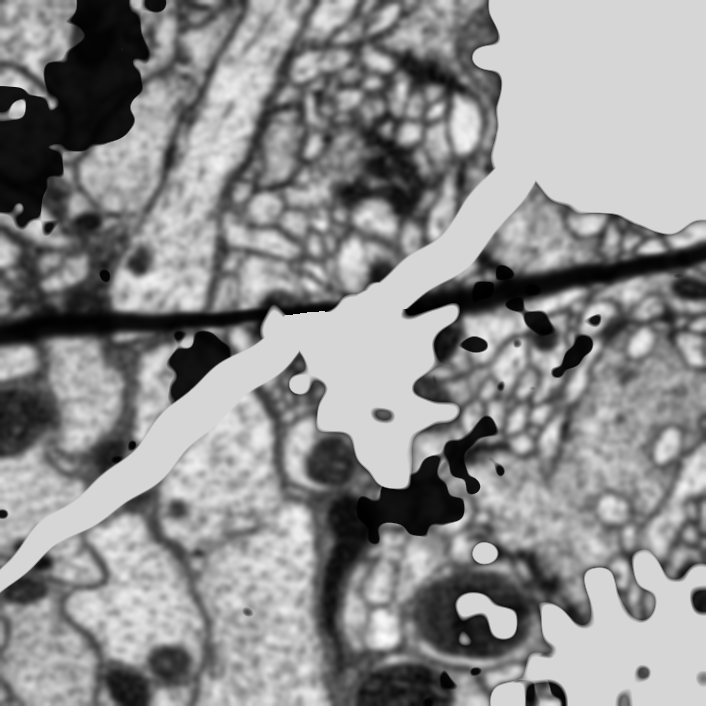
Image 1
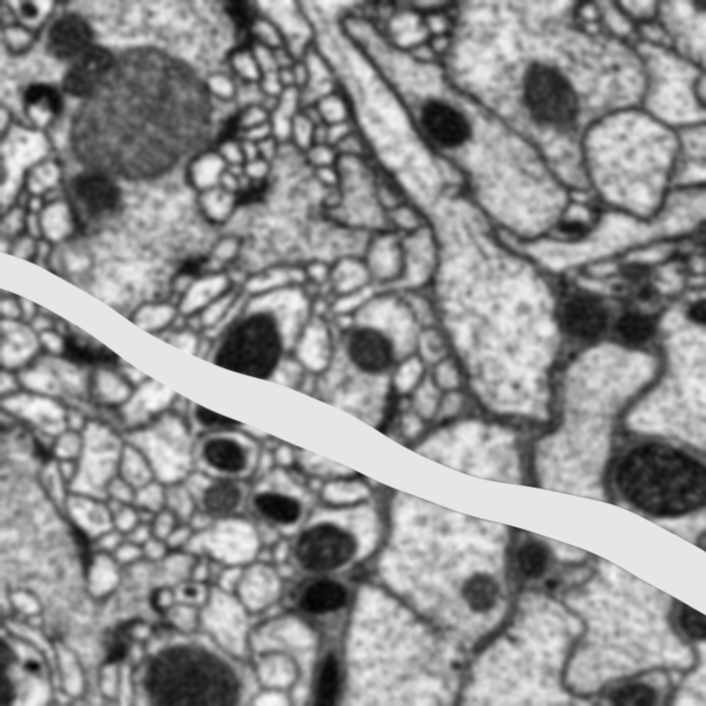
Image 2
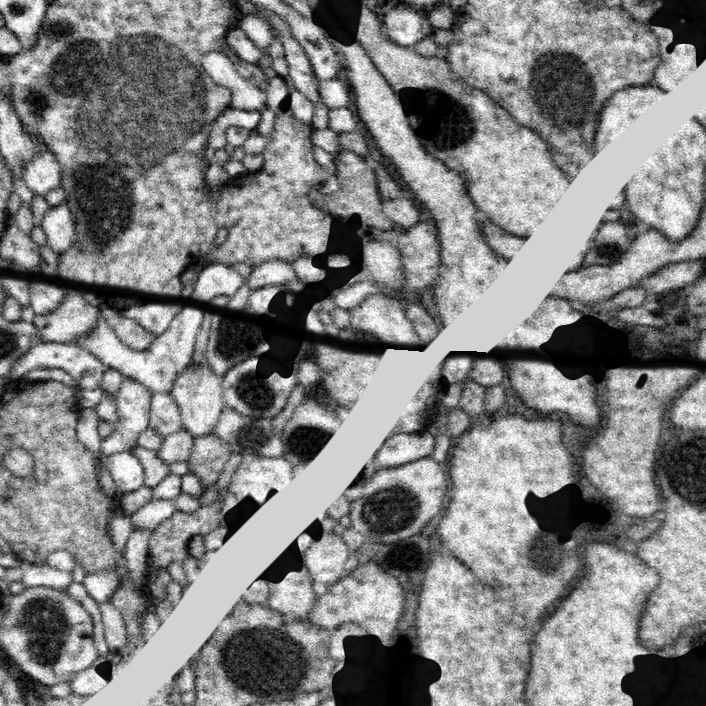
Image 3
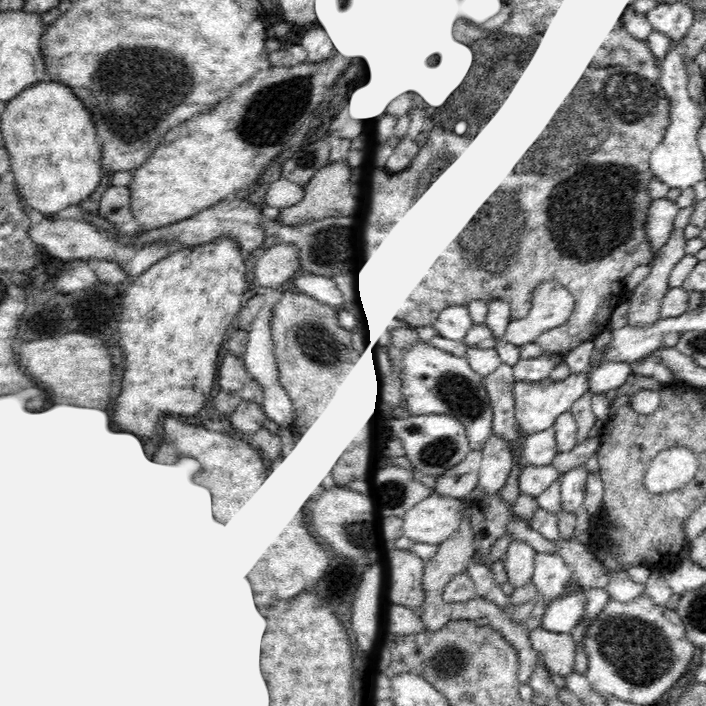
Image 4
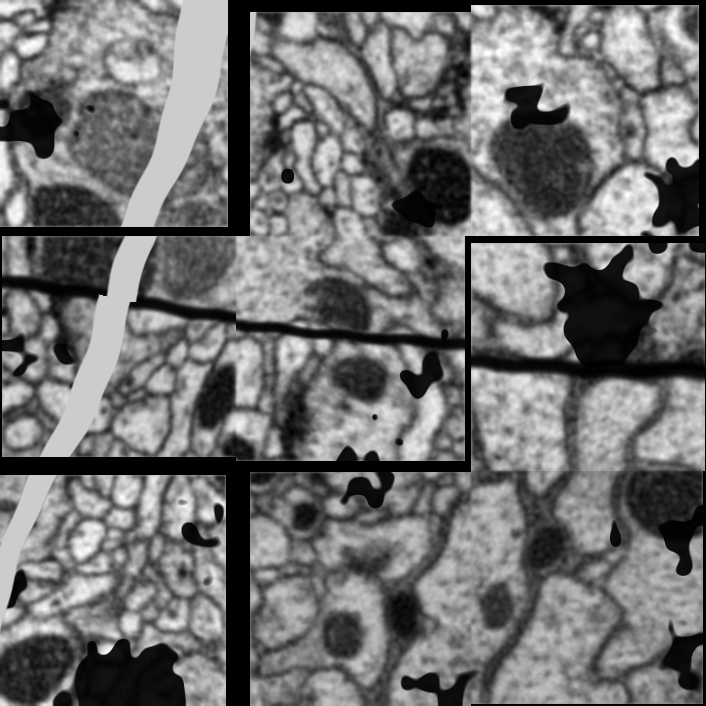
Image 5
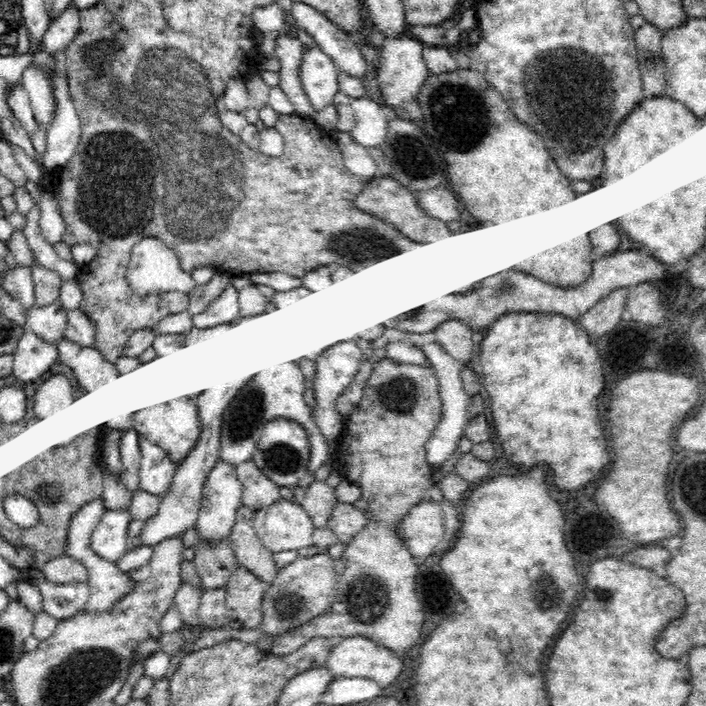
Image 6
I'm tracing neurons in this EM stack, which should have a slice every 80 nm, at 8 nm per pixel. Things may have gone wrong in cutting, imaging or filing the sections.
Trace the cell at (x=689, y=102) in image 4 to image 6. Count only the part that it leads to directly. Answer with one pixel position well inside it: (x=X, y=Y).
(x=37, y=83)

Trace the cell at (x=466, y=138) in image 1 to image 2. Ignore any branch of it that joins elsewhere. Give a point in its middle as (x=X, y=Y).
(x=204, y=172)

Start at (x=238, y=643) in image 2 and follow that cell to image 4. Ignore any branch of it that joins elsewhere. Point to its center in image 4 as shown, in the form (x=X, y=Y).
(x=450, y=558)

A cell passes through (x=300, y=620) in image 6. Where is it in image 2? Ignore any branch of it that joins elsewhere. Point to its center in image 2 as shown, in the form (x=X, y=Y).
(x=260, y=586)

